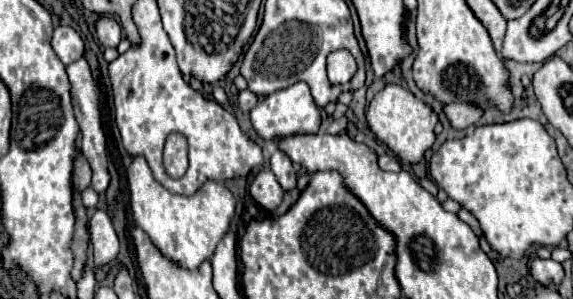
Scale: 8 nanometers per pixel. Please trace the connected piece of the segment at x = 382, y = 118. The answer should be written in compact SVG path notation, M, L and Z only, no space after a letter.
M387 84L381 92L375 94L367 108L367 124L371 132L381 140L405 166L417 164L423 160L423 154L433 146L435 134L433 128L437 124L437 114L431 106L421 102L415 94L397 84Z

